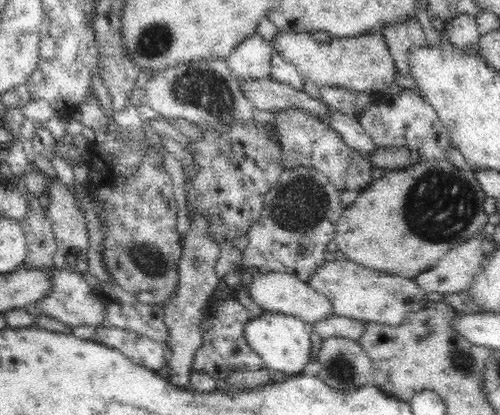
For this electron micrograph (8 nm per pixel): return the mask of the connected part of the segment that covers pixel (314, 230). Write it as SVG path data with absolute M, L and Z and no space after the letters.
M304 166L285 169L276 185L266 192L264 209L247 231L250 242L243 251L243 265L246 269L286 273L310 281L327 263L327 246L336 237L335 225L343 209L338 188L323 173Z

